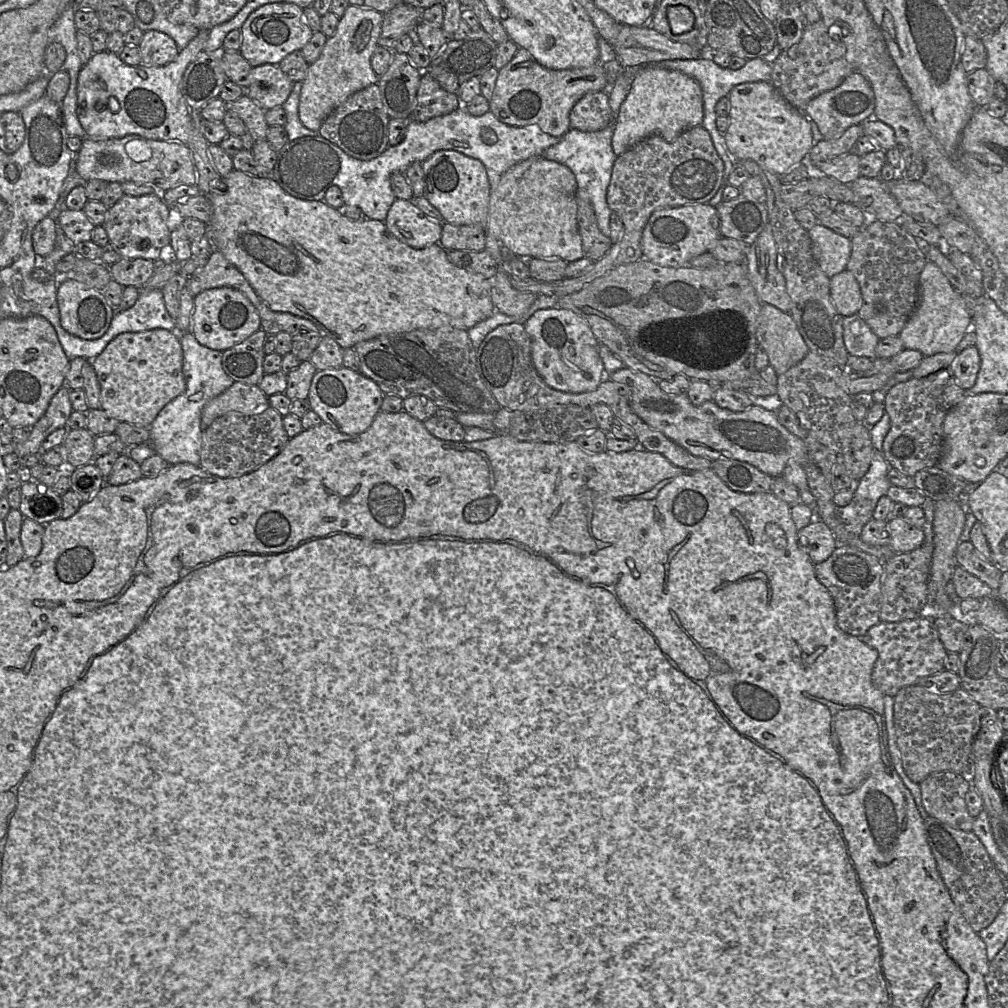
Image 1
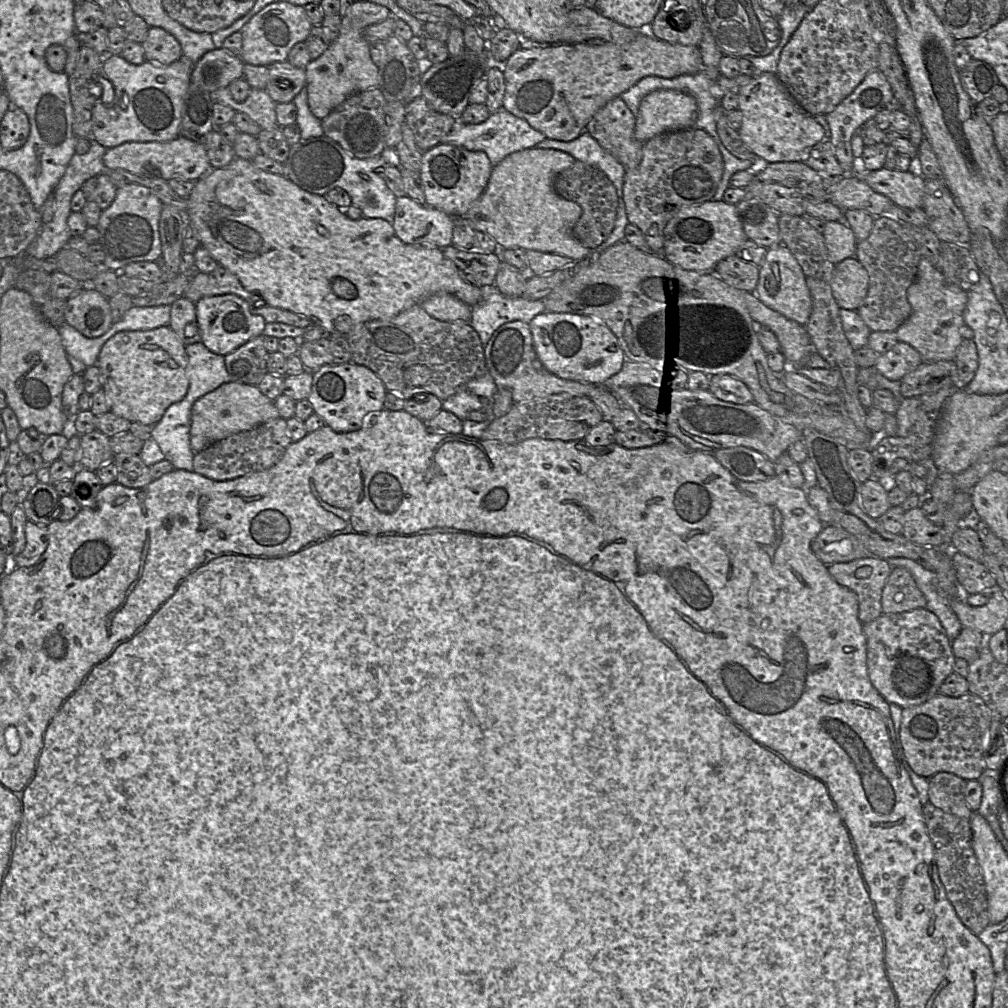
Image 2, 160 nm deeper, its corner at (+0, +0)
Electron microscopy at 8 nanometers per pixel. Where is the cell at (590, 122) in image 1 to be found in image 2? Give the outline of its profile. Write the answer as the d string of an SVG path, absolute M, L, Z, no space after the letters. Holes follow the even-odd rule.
M616 97L598 110L586 131L626 170L635 169L643 157L643 142L635 138L636 116Z

